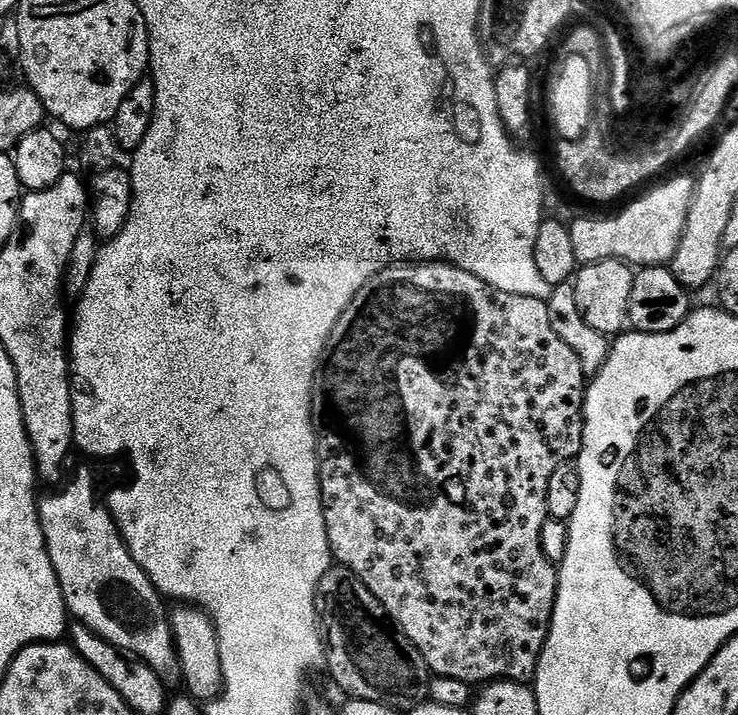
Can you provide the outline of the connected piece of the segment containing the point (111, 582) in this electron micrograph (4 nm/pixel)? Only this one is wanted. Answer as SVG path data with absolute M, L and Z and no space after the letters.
M80 468L69 475L48 497L39 501L40 525L44 535L44 545L50 554L50 562L54 566L54 574L58 574L58 582L62 586L64 601L69 613L79 623L85 624L94 634L98 634L106 642L118 646L129 656L136 656L146 662L164 680L165 684L175 686L181 683L180 655L176 652L176 636L172 633L172 617L165 597L150 582L150 578L134 562L130 550L120 533L116 519L107 507L96 497L96 484L92 481L92 472L88 468Z

